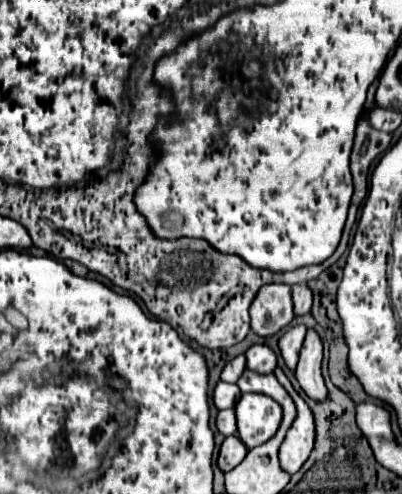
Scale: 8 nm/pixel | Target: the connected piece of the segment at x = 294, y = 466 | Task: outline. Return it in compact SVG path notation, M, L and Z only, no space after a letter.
M278 367L274 371L274 375L282 383L282 387L286 387L286 391L290 393L290 397L294 399L296 409L298 409L298 415L280 447L282 467L286 467L286 471L290 471L290 475L294 475L304 465L304 461L310 457L310 451L312 451L314 439L316 439L316 423L314 423L314 413L310 411L306 401L300 397L300 393L292 387L286 373Z

